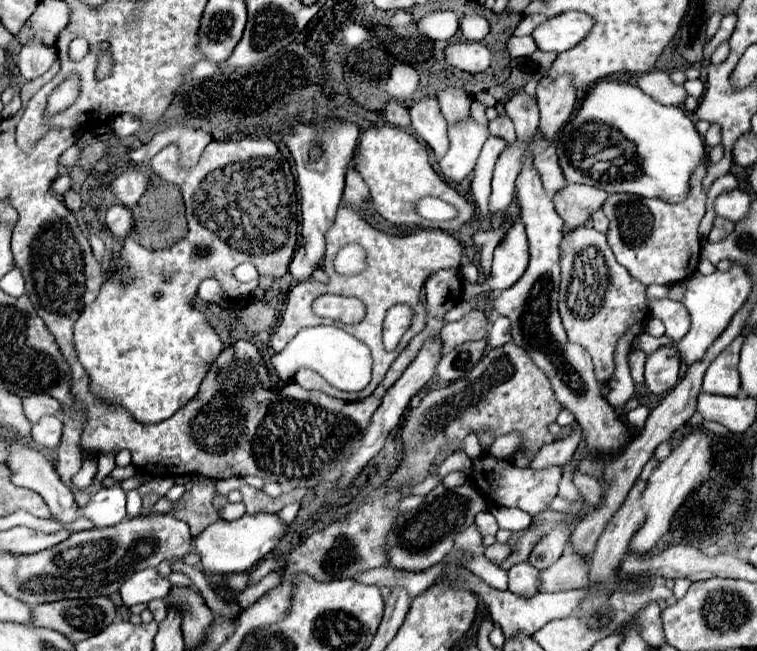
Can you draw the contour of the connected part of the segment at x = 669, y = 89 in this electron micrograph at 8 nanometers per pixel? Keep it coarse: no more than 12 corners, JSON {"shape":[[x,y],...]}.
{"shape":[[662,70],[640,74],[636,86],[660,104],[682,106],[684,86]]}

